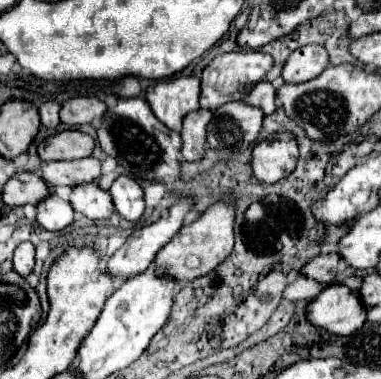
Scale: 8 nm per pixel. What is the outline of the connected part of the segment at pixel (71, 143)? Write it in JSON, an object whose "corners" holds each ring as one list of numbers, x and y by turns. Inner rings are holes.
{"corners":[[68,129,50,135,38,145,38,155,42,161,74,161,90,157,94,149,94,139,82,131]]}

